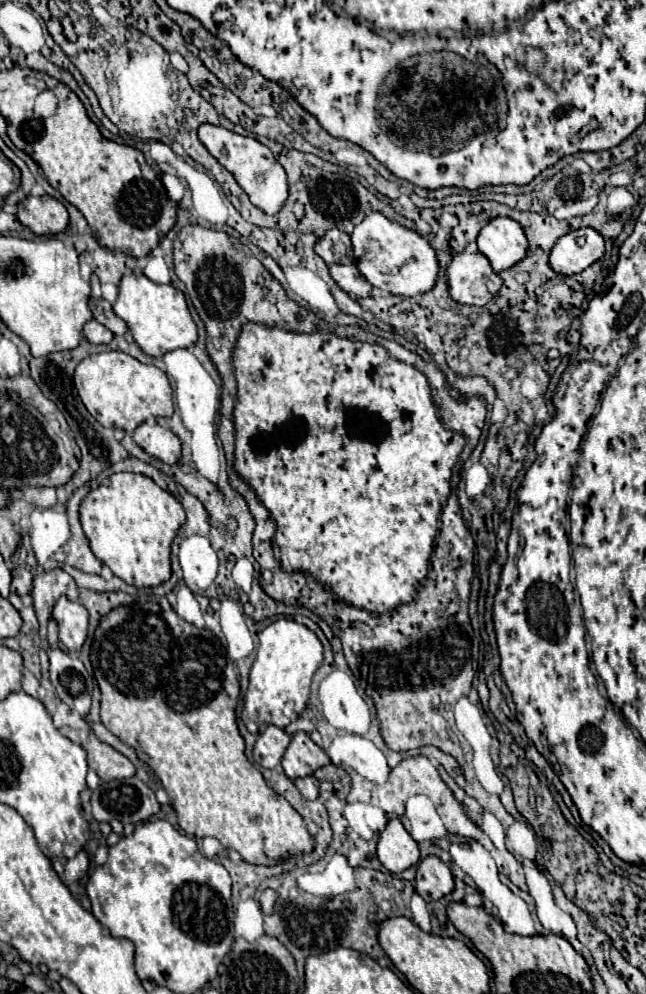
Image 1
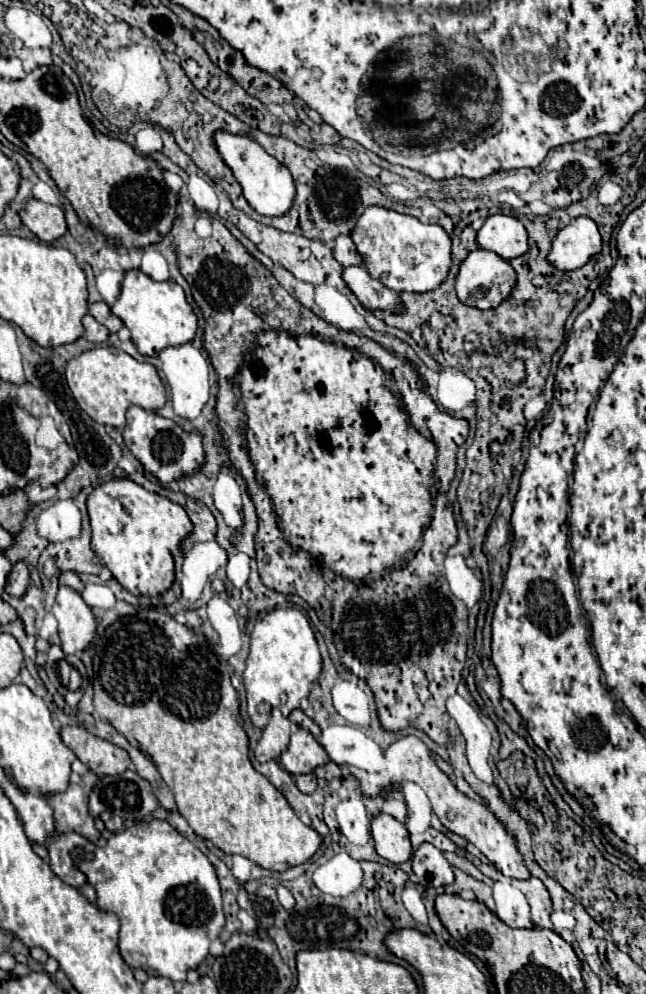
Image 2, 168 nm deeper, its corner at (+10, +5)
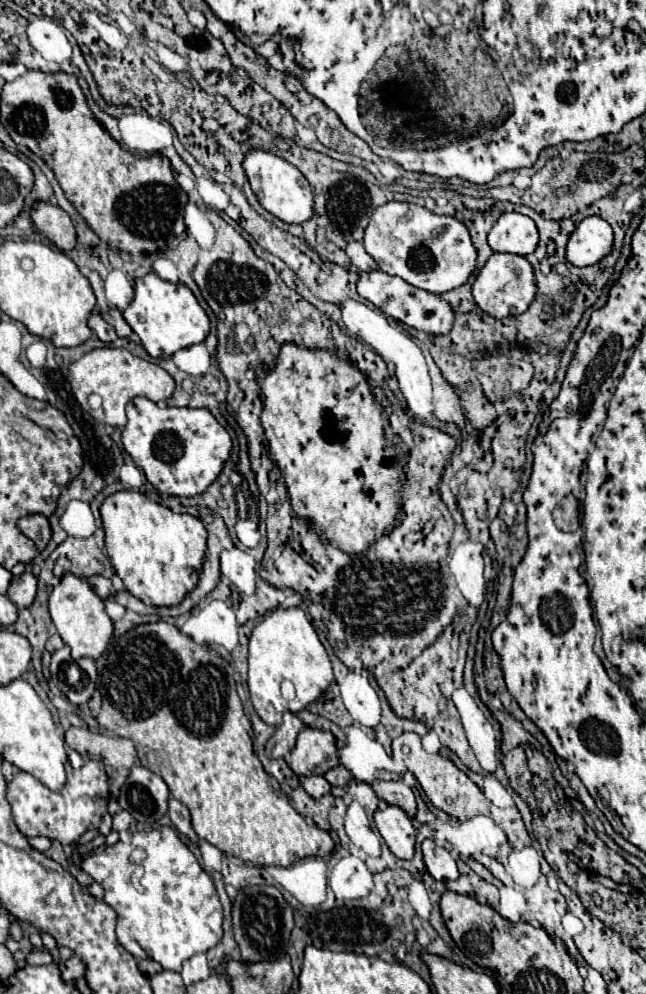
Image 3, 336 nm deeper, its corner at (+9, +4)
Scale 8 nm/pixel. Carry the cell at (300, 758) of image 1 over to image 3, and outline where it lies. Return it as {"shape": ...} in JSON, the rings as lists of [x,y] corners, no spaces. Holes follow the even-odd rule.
{"shape":[[[305,727],[297,739],[297,747],[291,753],[289,767],[295,775],[325,775],[331,767],[335,767],[337,761],[337,745],[335,735],[331,731],[323,729],[311,729]]]}

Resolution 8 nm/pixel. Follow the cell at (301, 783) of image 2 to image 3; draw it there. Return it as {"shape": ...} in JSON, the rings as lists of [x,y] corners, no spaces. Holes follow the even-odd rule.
{"shape":[[[321,775],[303,777],[301,783],[303,783],[303,789],[305,789],[311,797],[315,797],[315,799],[319,799],[319,797],[323,797],[323,795],[327,795],[327,793],[331,791],[329,781],[327,781],[325,777],[321,777]]]}

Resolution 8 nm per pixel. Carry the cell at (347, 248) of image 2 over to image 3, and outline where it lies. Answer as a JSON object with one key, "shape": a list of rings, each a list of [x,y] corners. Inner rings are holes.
{"shape":[[[351,241],[351,243],[347,245],[347,255],[349,255],[351,263],[353,263],[355,267],[359,267],[361,271],[375,271],[375,269],[379,269],[377,263],[375,263],[375,259],[371,259],[371,255],[367,255],[363,243]]]}

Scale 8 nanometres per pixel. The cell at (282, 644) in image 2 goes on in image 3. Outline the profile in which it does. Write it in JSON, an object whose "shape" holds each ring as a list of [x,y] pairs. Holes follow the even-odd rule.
{"shape":[[[275,609],[255,629],[249,641],[249,691],[257,715],[279,725],[283,713],[297,713],[317,701],[333,683],[333,669],[315,627],[303,609]]]}

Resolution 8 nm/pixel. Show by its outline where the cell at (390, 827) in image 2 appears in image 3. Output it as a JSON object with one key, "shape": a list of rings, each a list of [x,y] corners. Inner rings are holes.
{"shape":[[[387,805],[385,809],[377,809],[373,819],[381,837],[399,859],[411,859],[415,855],[417,831],[411,823],[411,817],[401,807]]]}

